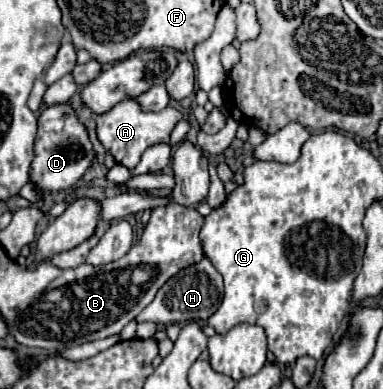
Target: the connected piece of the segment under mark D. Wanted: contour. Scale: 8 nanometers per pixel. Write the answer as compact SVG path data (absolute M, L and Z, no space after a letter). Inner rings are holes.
M64 105L46 107L38 117L38 135L34 143L34 161L32 161L32 175L34 181L44 191L60 191L72 187L90 167L94 159L92 143L88 141L86 127L78 121L76 111ZM74 147L78 151L74 151Z

